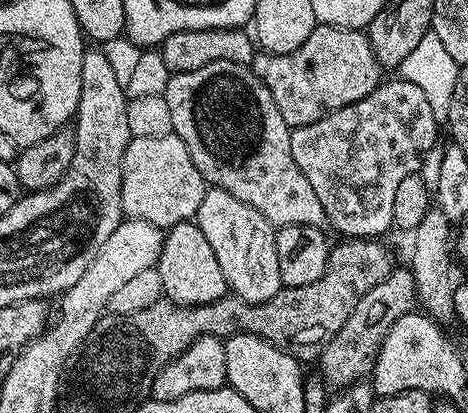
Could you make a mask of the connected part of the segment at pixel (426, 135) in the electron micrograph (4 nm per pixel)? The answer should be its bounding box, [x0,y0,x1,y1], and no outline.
[290,77,440,239]

